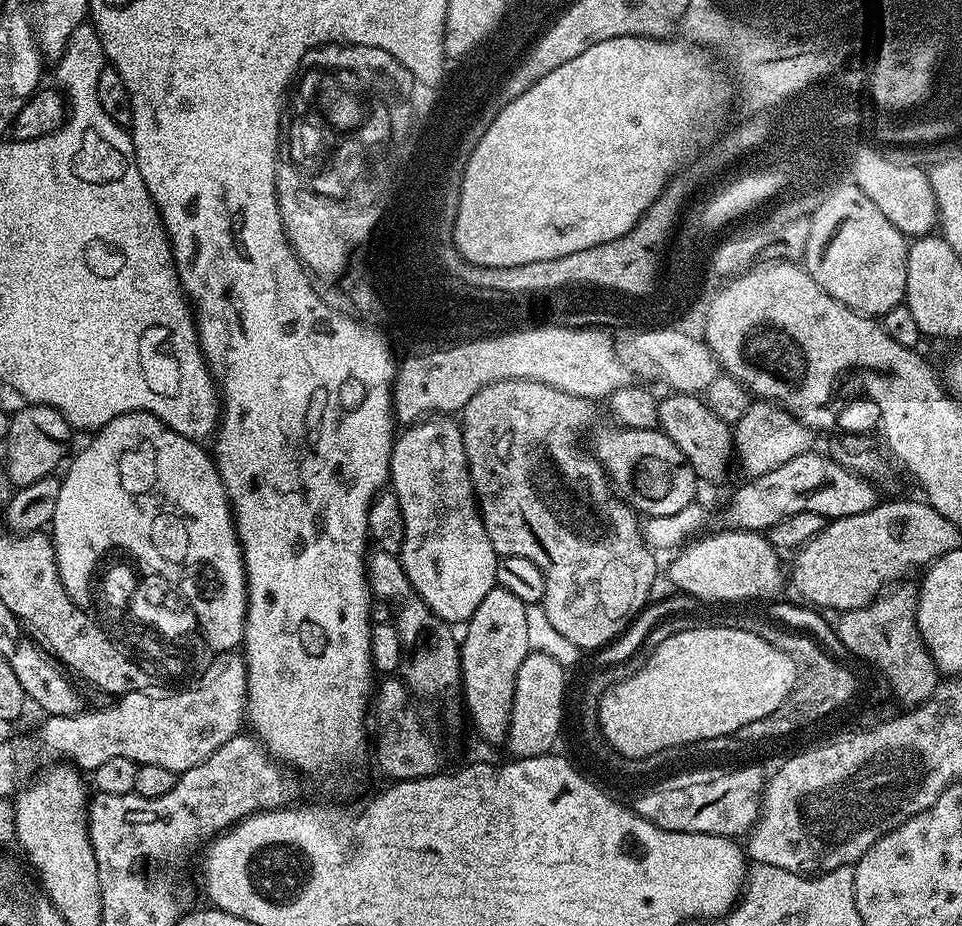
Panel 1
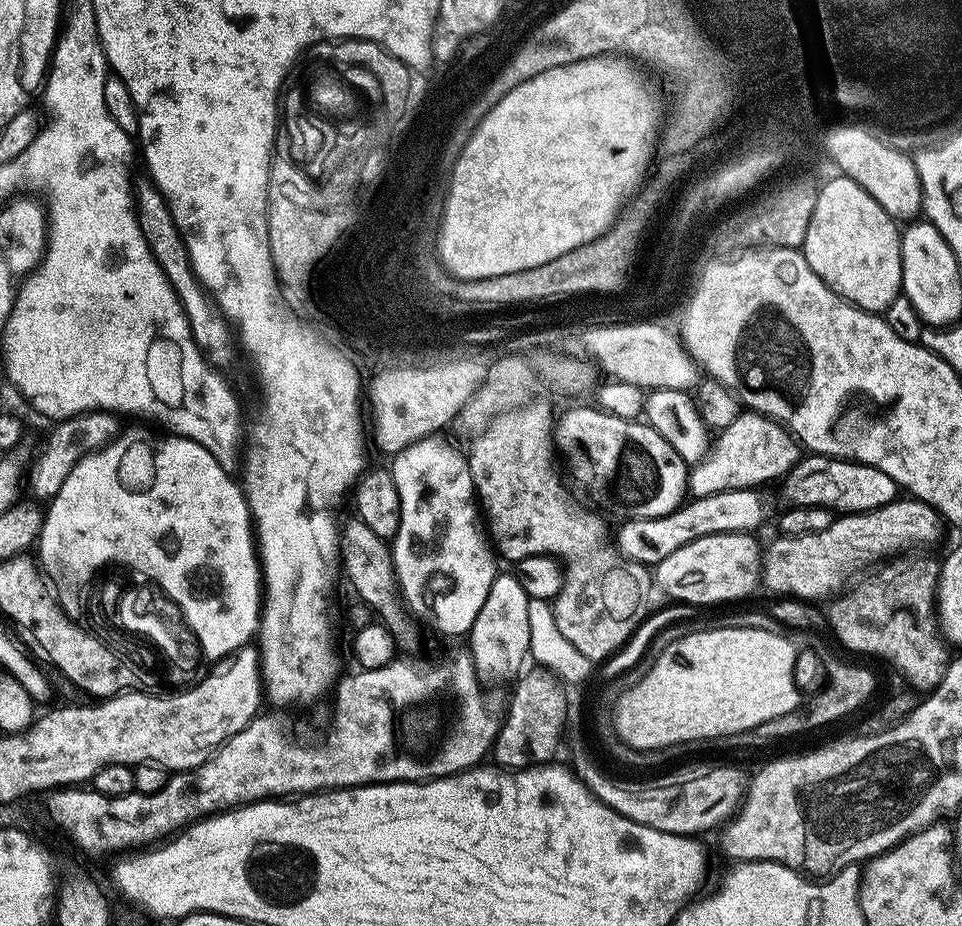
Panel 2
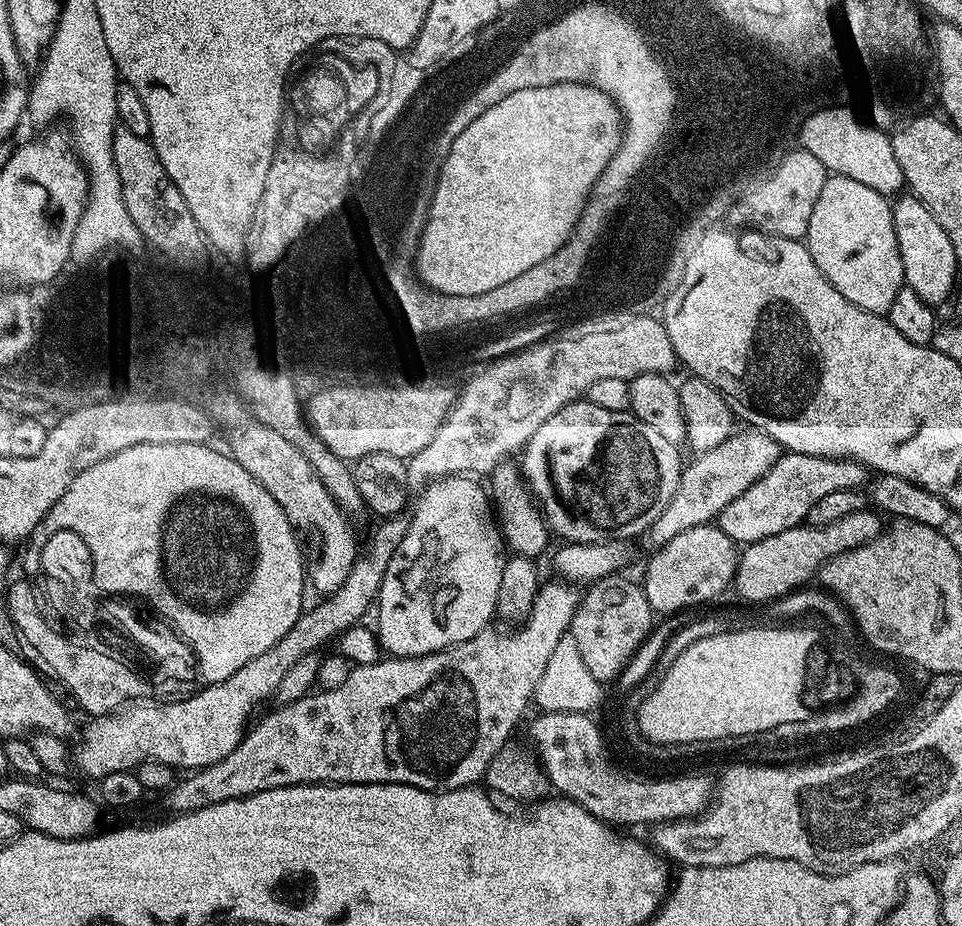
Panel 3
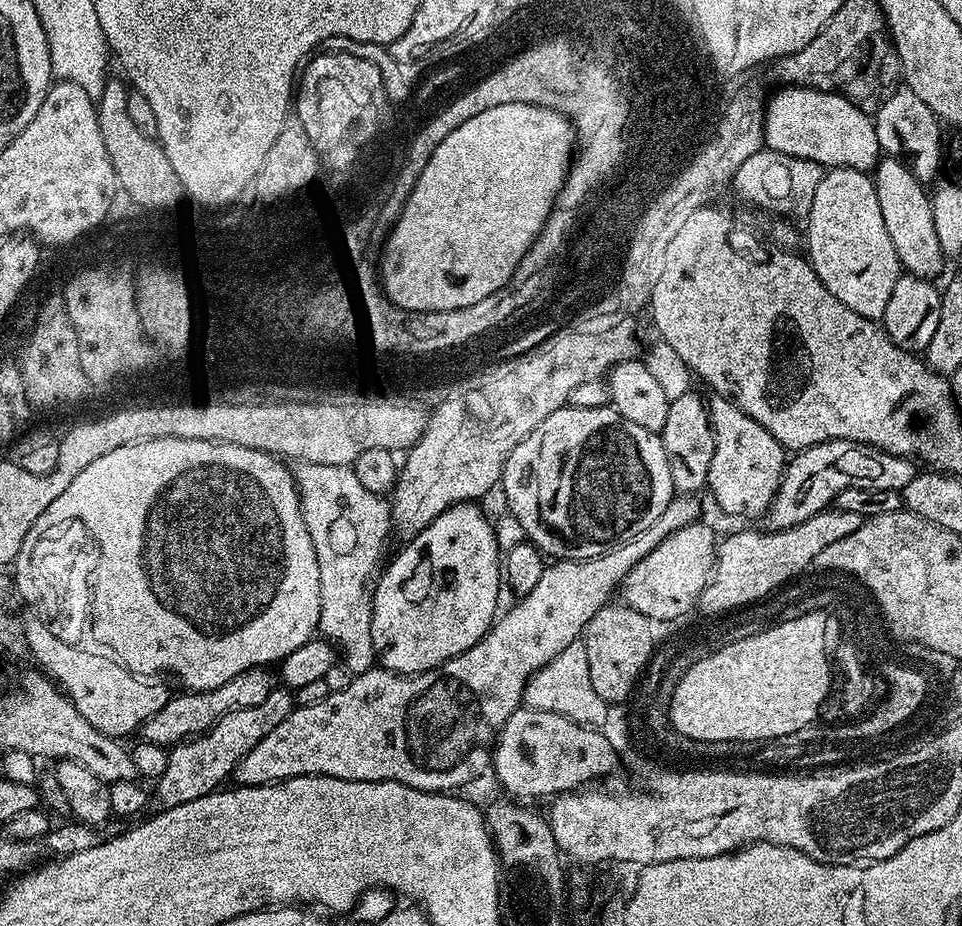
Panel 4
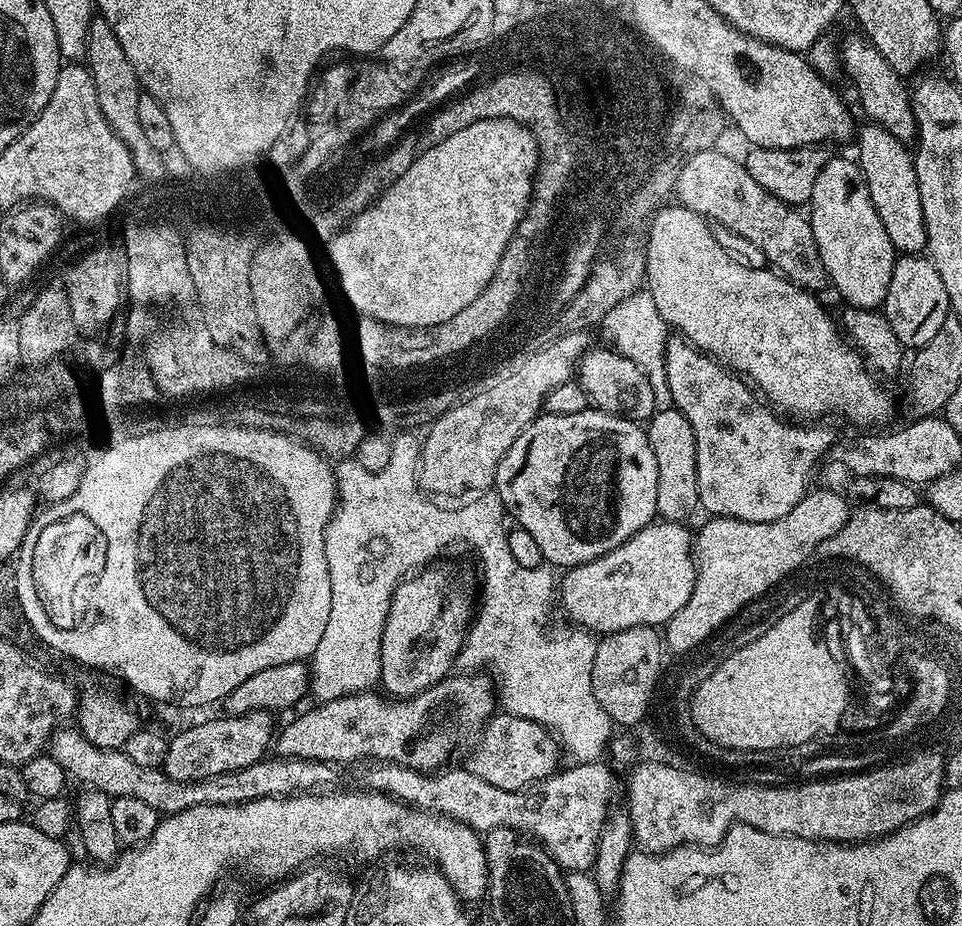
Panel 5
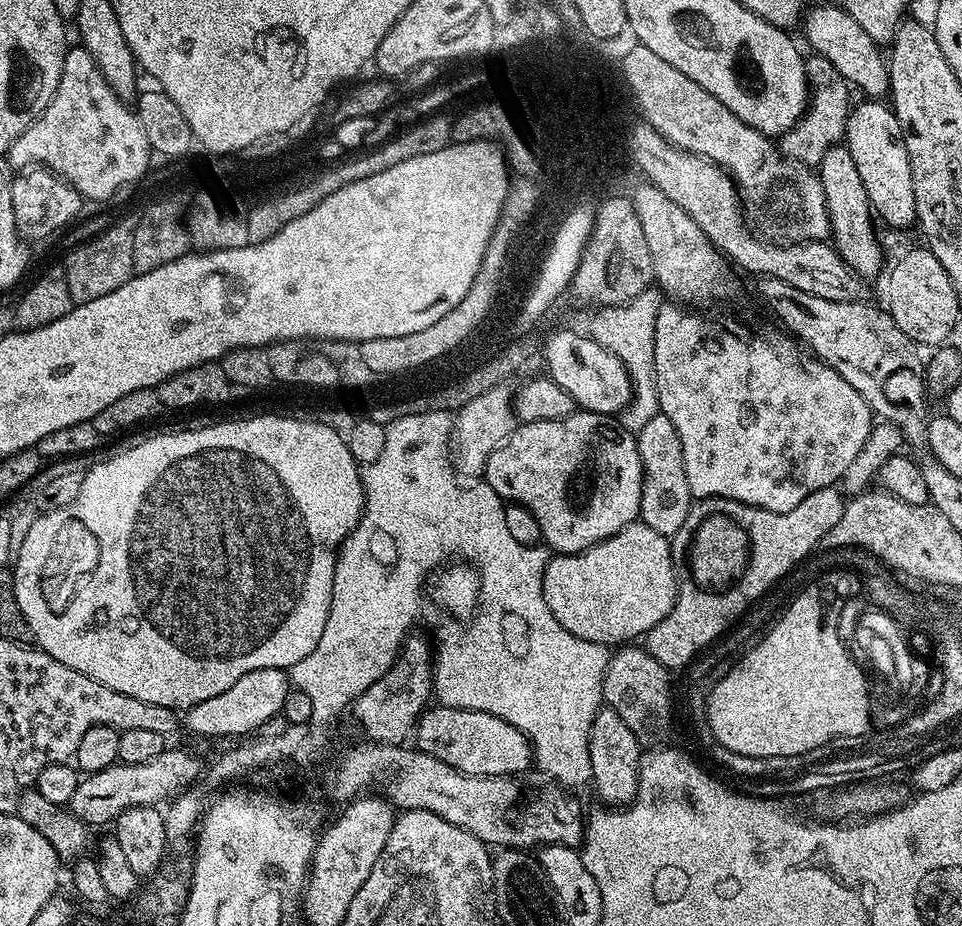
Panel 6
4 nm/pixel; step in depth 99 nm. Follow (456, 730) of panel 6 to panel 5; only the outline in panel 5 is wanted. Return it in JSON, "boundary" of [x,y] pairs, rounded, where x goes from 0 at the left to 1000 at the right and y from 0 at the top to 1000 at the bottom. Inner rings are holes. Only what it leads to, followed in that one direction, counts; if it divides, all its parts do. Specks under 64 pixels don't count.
{"boundary":[[[512,772],[490,809],[489,832],[497,840],[509,844],[509,849],[518,849],[518,853],[538,853],[567,842],[583,828],[584,808],[575,792],[551,775],[520,772]]]}

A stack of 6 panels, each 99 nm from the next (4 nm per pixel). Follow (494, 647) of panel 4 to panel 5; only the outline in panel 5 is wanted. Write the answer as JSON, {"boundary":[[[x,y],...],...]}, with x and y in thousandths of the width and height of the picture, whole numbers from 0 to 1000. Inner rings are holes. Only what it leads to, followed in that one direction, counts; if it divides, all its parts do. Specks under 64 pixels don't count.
{"boundary":[[[467,728],[451,741],[419,754],[404,754],[394,746],[391,748],[391,745],[384,745],[369,747],[350,756],[333,758],[321,770],[305,772],[305,778],[292,790],[290,787],[285,799],[286,811],[291,811],[288,813],[292,817],[301,821],[334,821],[335,824],[346,827],[370,825],[373,821],[378,821],[377,823],[417,825],[436,834],[452,834],[460,830],[469,822],[466,820],[477,808],[485,809],[498,796],[518,765],[518,743],[510,729],[474,729]]]}

